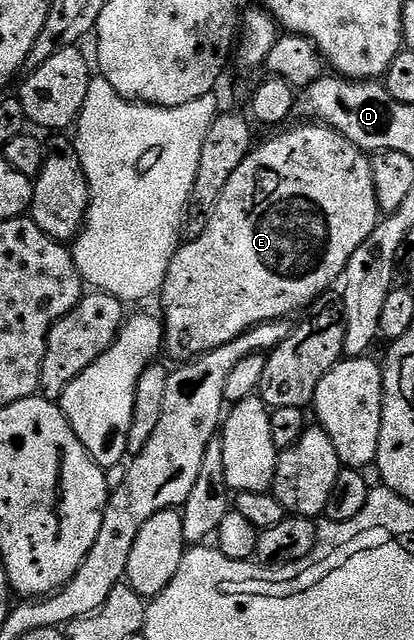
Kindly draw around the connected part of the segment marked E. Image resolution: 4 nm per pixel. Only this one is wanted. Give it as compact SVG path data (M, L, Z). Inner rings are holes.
M296 124L293 130L285 129L283 132L285 134L280 134L277 138L272 138L269 142L264 142L257 145L252 151L246 156L246 160L242 160L242 164L238 164L238 168L234 171L234 176L230 176L230 184L226 184L226 188L222 192L222 196L216 201L216 205L212 207L210 211L210 217L204 223L204 229L199 231L195 235L196 239L193 242L185 241L181 245L180 249L176 251L174 260L170 264L170 272L166 272L166 280L164 281L164 288L162 291L162 299L164 298L164 314L162 313L162 321L164 323L164 344L167 353L172 353L174 357L180 358L176 360L191 360L194 358L199 358L201 354L206 354L213 350L214 348L222 348L222 344L230 344L230 340L234 340L238 336L242 336L242 332L246 332L250 327L257 326L263 322L279 322L281 320L287 319L288 314L292 314L295 310L300 310L303 306L308 306L324 289L327 288L328 282L332 282L343 275L344 269L348 266L348 261L350 256L354 256L354 252L358 252L358 247L362 245L362 240L366 240L366 236L370 236L370 232L374 232L376 223L381 221L382 211L378 200L376 199L376 189L374 188L374 180L372 179L372 159L363 150L359 150L354 144L350 144L350 140L346 140L346 136L342 136L336 130L332 130L329 126L323 124Z

